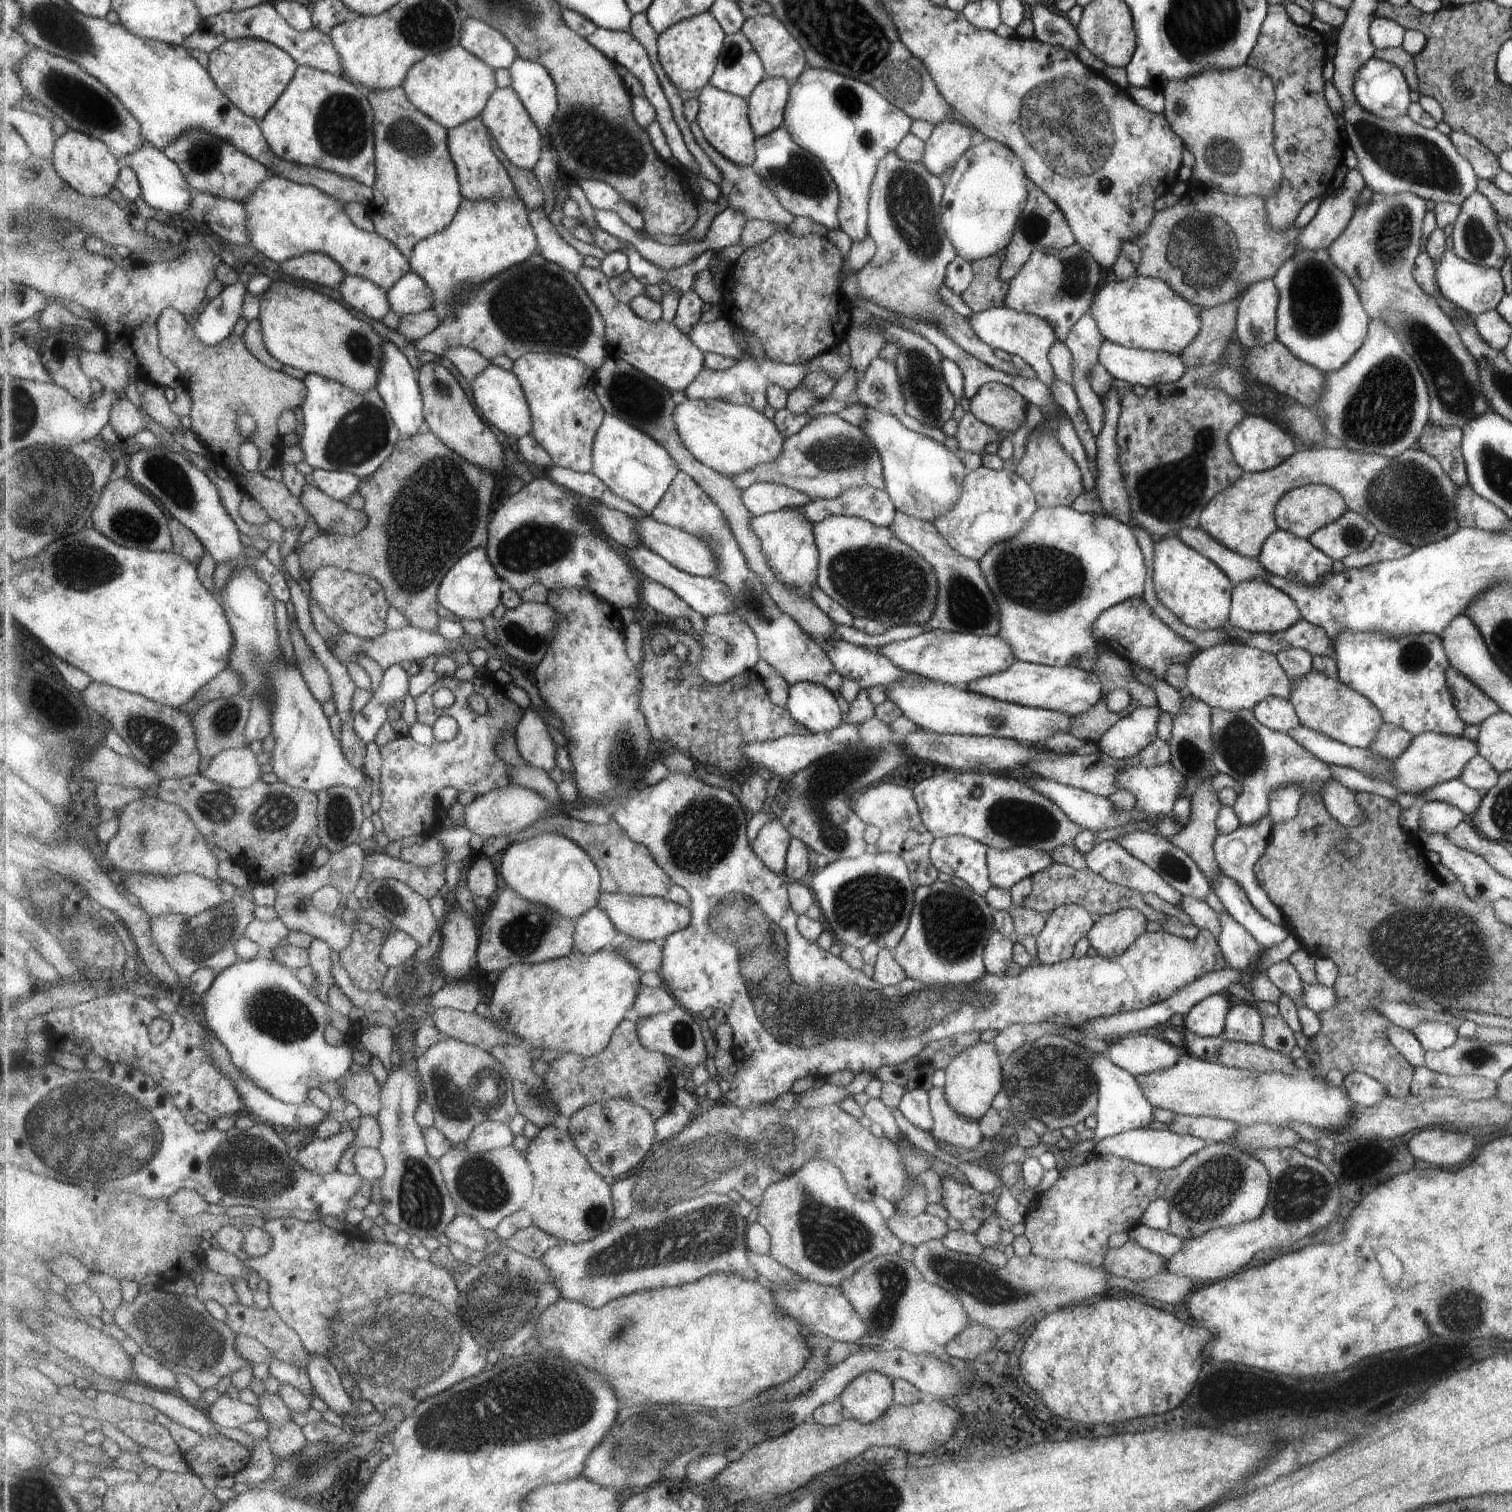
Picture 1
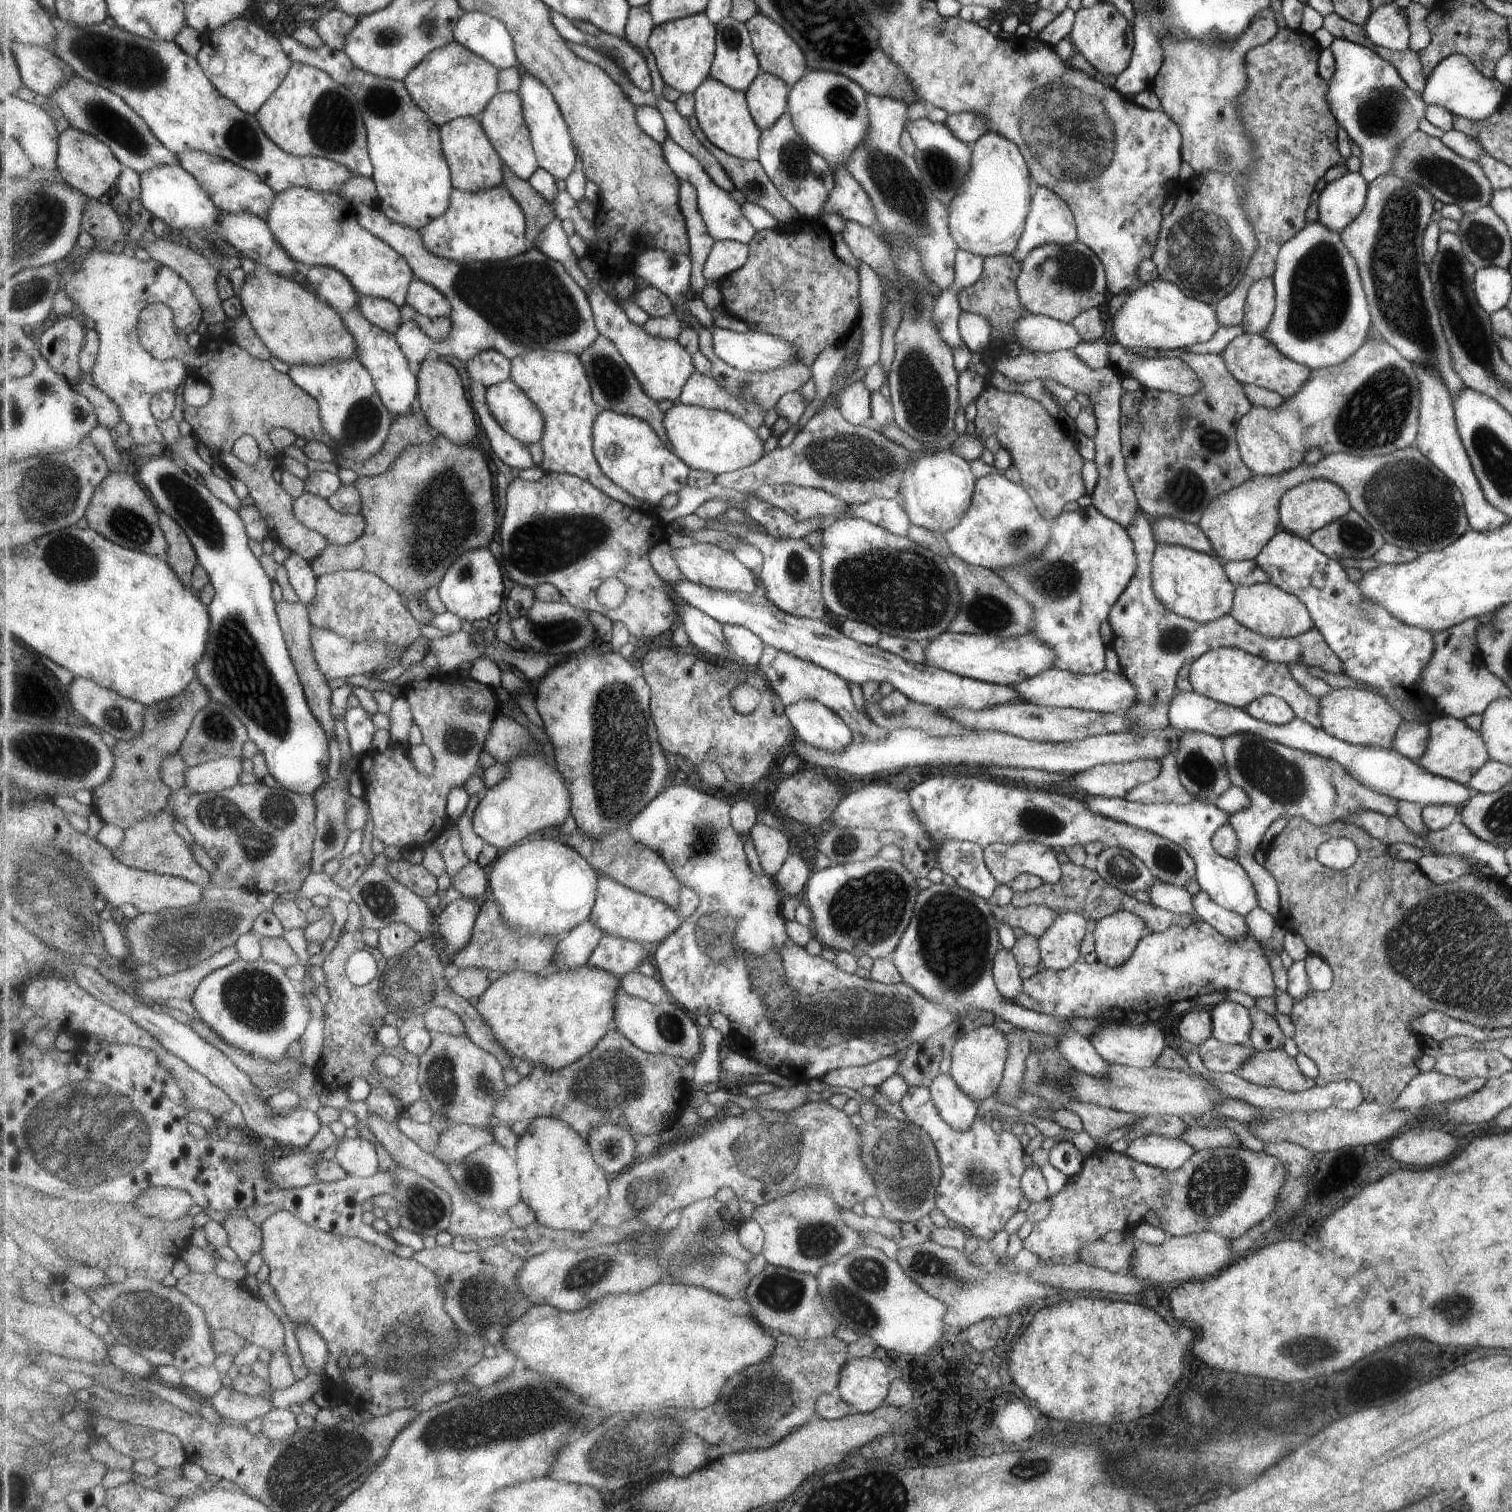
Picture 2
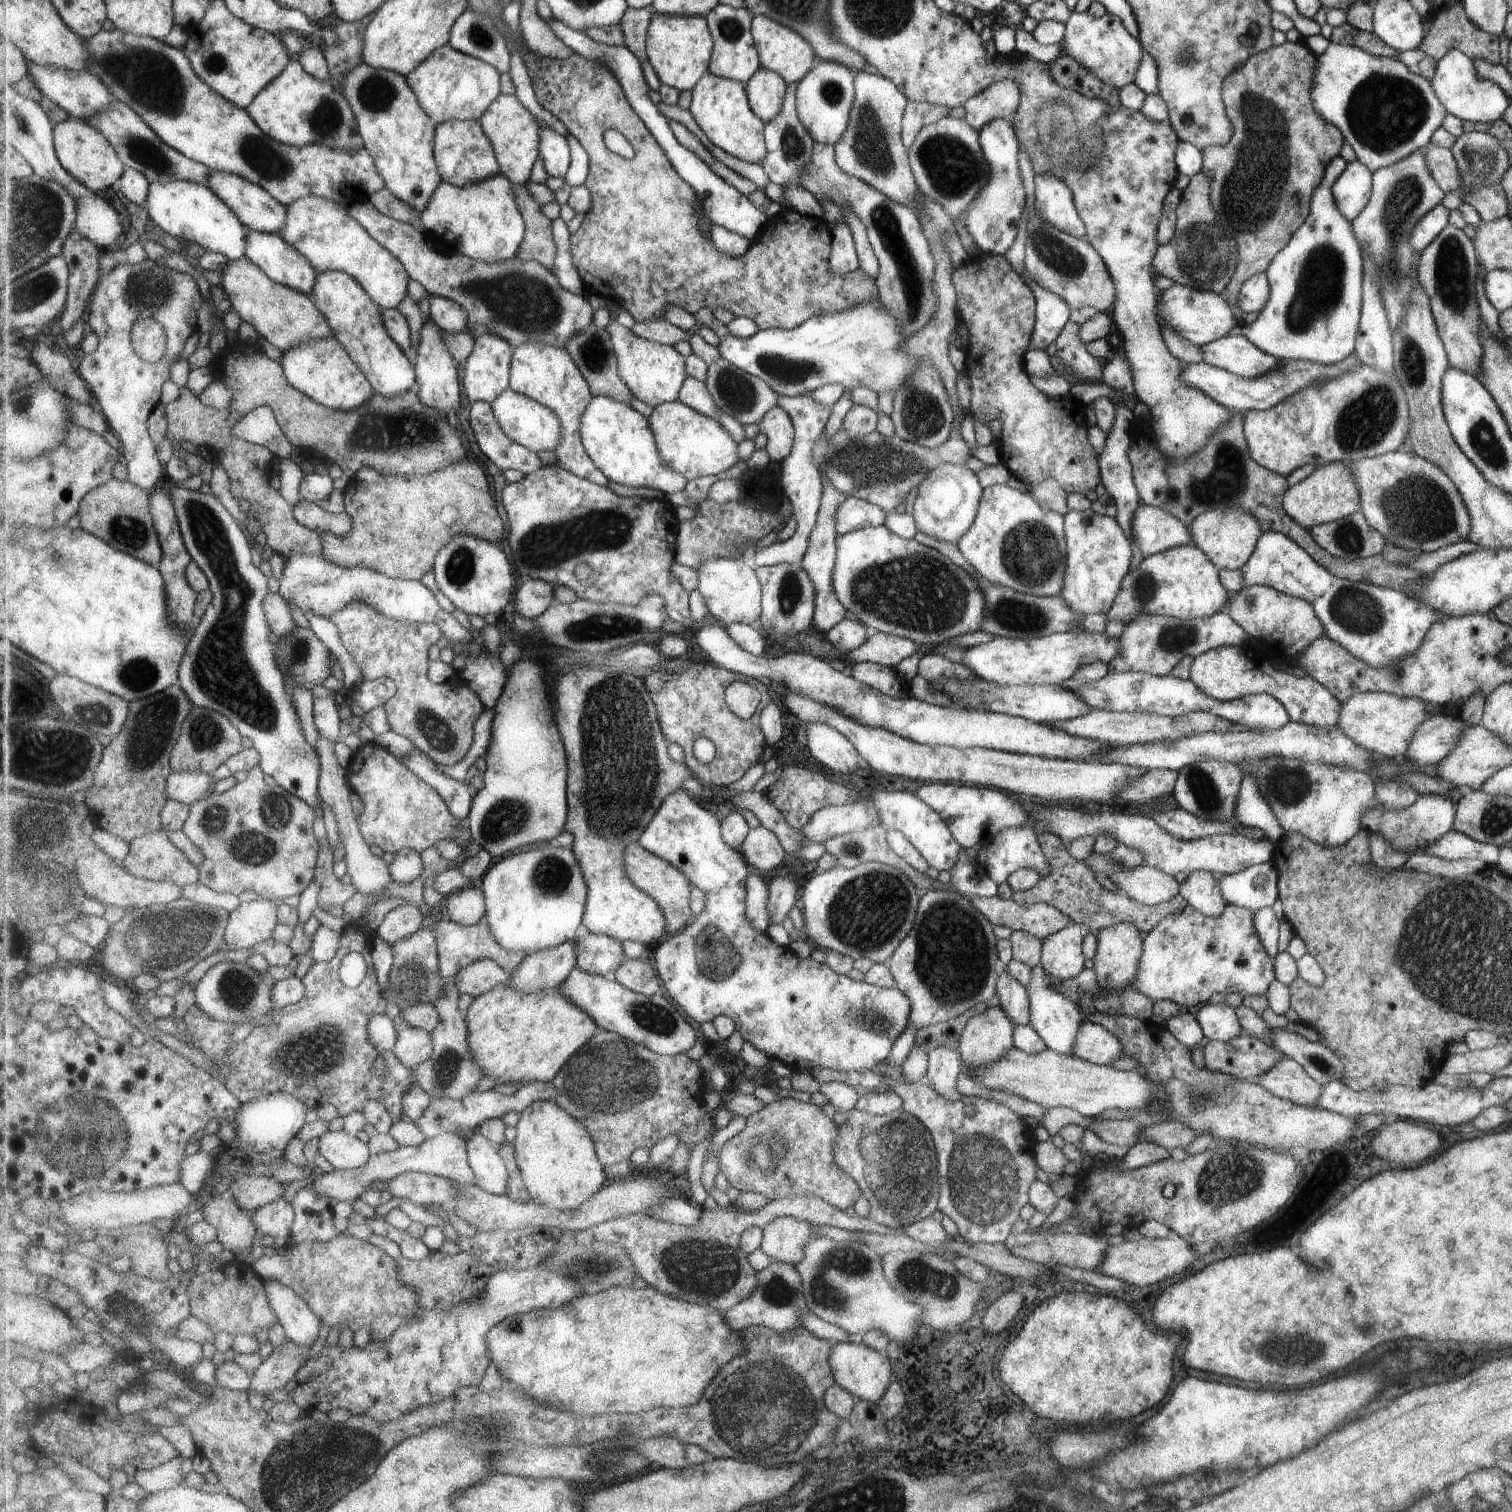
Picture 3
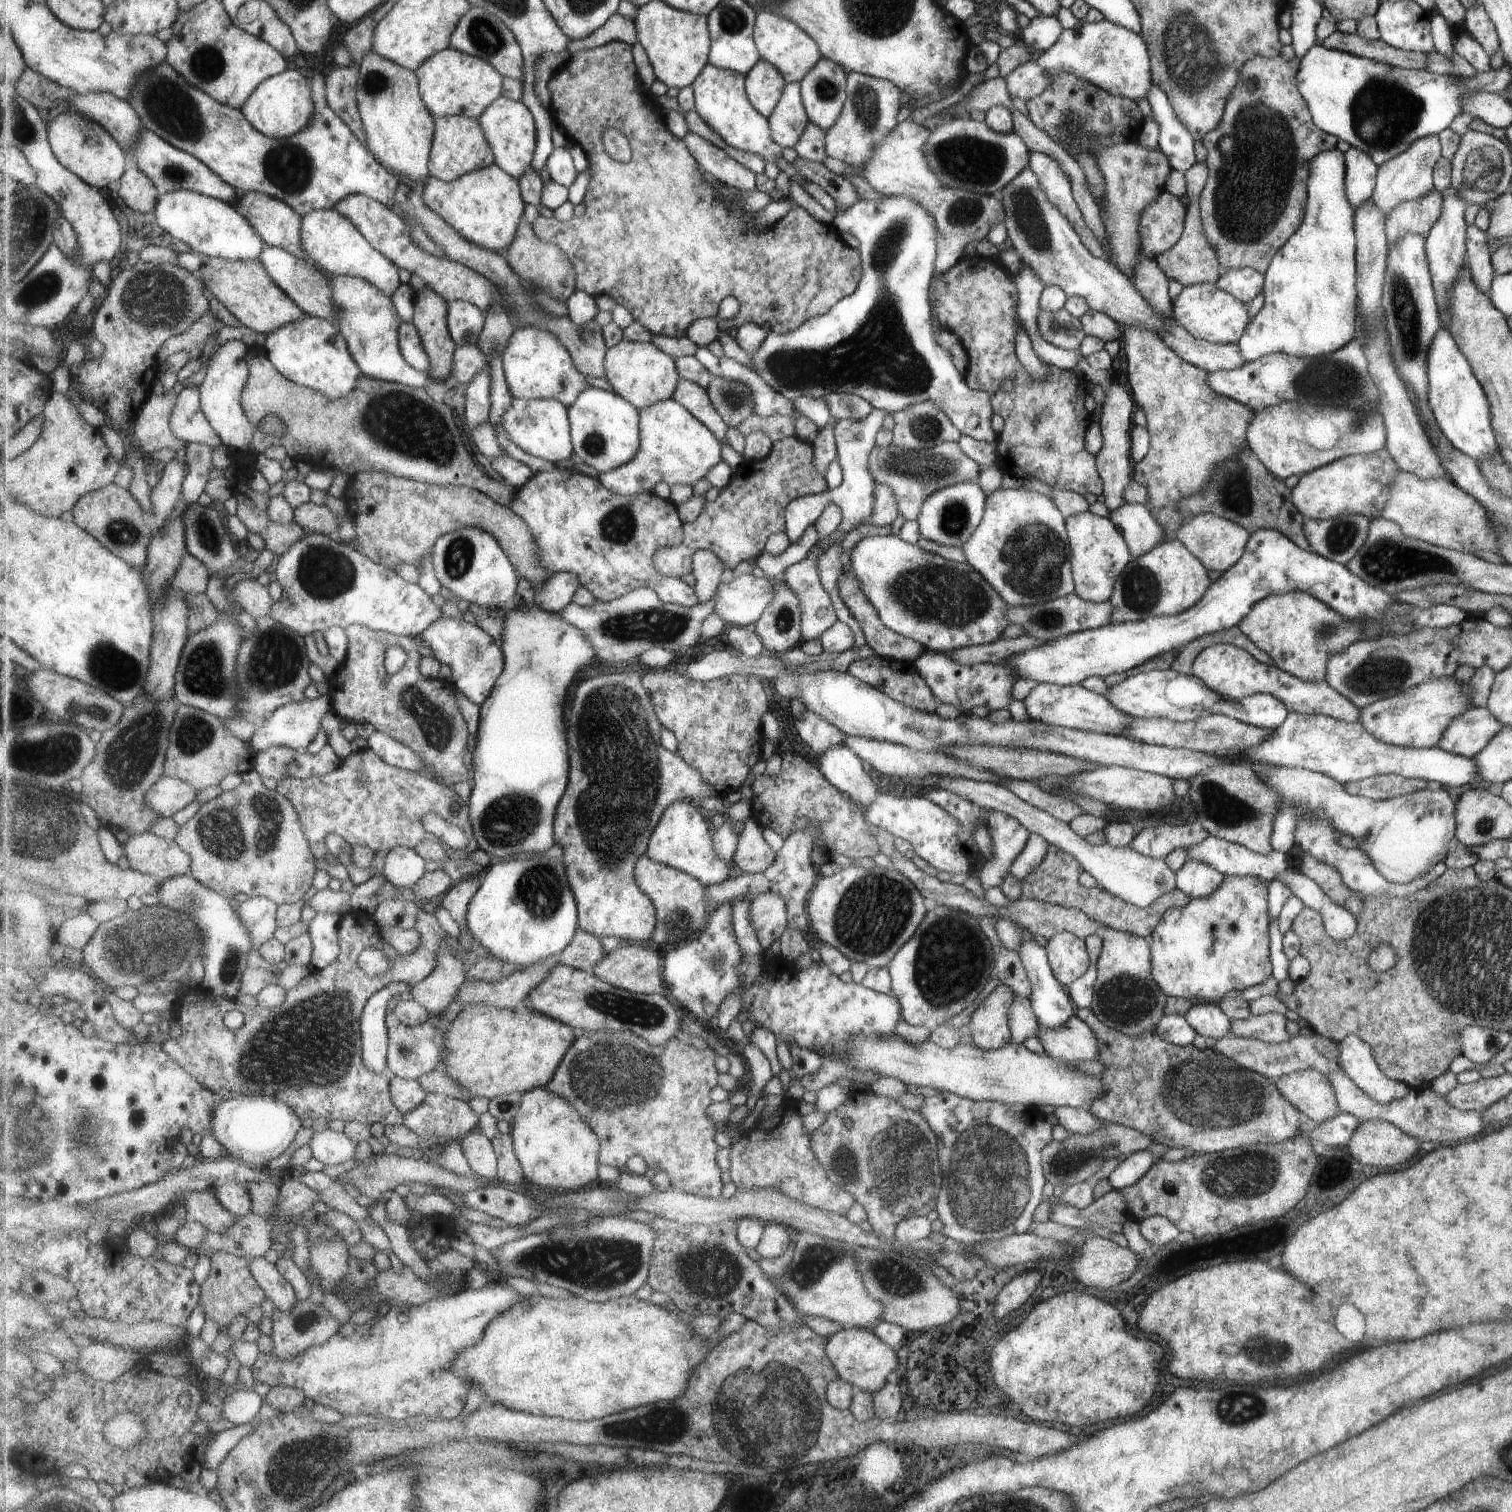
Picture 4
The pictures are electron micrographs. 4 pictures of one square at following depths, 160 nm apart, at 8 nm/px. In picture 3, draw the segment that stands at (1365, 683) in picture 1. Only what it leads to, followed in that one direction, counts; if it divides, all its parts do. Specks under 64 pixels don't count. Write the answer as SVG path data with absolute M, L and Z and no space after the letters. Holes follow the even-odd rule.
M1265 531L1256 540L1252 554L1247 562L1239 568L1243 587L1263 585L1274 588L1277 592L1301 598L1308 601L1316 611L1325 628L1325 636L1337 641L1345 647L1353 656L1359 657L1372 667L1382 667L1396 658L1407 656L1416 651L1416 648L1423 642L1428 628L1443 618L1442 612L1423 604L1417 599L1405 596L1399 591L1374 585L1367 581L1350 581L1336 577L1328 569L1312 559L1296 542L1289 537L1283 536L1280 532Z

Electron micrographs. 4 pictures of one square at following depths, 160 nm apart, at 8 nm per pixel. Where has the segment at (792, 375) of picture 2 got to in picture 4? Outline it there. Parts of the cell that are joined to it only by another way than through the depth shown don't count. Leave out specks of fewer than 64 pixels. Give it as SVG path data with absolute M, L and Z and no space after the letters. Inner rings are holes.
M713 377L707 392L730 428L738 427L743 419L754 414L756 402L749 385Z

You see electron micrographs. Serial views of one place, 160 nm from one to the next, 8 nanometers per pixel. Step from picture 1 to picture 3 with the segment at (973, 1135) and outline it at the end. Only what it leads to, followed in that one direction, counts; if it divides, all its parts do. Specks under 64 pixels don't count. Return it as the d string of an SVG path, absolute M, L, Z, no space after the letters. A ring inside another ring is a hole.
M936 1046L924 1054L923 1076L929 1086L948 1101L959 1100L956 1090L958 1074L962 1072L962 1062L956 1049L951 1046Z

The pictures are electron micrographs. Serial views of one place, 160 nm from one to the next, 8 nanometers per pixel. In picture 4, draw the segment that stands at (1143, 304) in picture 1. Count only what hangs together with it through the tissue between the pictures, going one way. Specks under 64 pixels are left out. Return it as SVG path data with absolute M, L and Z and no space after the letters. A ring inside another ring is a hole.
M1213 283L1184 286L1172 303L1171 314L1197 339L1218 345L1237 343L1244 328L1251 322L1247 317L1247 304L1237 300L1231 293L1218 289Z

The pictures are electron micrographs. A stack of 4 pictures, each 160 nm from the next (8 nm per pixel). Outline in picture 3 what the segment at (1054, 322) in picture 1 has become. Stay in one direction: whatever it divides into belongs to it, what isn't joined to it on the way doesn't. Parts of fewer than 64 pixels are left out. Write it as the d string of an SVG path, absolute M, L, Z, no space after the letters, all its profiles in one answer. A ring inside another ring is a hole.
M1035 207L1025 222L1024 267L1028 276L1039 282L1039 286L1058 294L1071 311L1081 307L1093 307L1099 312L1107 310L1114 302L1116 292L1100 253L1085 238L1078 239L1049 224Z

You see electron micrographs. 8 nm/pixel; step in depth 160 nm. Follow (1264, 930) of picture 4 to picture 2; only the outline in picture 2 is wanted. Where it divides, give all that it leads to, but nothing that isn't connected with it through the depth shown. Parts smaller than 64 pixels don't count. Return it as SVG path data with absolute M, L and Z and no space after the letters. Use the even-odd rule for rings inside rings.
M1193 919L1186 927L1171 926L1158 933L1145 934L1137 943L1132 956L1119 967L1108 967L1099 961L1087 964L1081 958L1071 967L1054 971L1040 968L1029 978L1022 979L1020 993L1011 1001L1030 1011L1056 1017L1093 1017L1097 1012L1120 1008L1128 1013L1146 1013L1159 1005L1169 1008L1178 1000L1194 1000L1201 994L1215 992L1243 993L1252 999L1270 997L1276 991L1275 978L1266 960L1262 946L1251 935L1241 935L1235 940L1222 935L1201 919Z

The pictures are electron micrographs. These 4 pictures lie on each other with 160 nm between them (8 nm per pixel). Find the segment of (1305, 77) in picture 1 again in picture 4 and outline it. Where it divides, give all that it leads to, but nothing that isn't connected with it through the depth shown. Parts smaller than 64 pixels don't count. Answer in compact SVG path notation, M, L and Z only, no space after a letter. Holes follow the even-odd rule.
M1277 55L1275 58L1253 56L1241 66L1240 78L1232 94L1228 96L1227 102L1224 104L1224 112L1221 115L1220 122L1216 124L1204 138L1200 141L1206 150L1205 166L1208 168L1207 182L1204 184L1203 190L1200 192L1198 200L1200 208L1200 219L1203 225L1205 238L1208 239L1209 246L1213 249L1217 260L1220 261L1220 270L1228 271L1232 268L1252 268L1254 271L1263 274L1279 248L1283 247L1288 238L1300 226L1301 219L1304 218L1304 208L1308 204L1308 168L1311 164L1312 156L1318 152L1335 148L1337 137L1323 132L1313 124L1312 115L1308 111L1308 105L1305 104L1304 97L1300 95L1300 91L1296 85L1296 72L1300 59L1293 56L1290 59L1283 60Z

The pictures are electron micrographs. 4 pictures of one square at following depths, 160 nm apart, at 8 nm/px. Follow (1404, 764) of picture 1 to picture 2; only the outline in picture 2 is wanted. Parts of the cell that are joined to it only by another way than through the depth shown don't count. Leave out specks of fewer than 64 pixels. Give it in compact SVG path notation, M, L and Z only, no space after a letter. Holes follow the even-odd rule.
M1437 714L1429 725L1429 740L1426 751L1415 762L1432 775L1466 786L1475 772L1489 760L1485 740L1479 731L1467 727L1463 720L1449 715Z

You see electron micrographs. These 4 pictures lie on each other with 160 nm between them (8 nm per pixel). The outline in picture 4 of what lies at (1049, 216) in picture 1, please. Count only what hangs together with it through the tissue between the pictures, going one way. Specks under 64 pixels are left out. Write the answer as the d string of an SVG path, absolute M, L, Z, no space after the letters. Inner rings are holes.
M1030 151L1028 167L1036 173L1044 195L1060 210L1061 214L1069 221L1069 224L1079 234L1093 256L1098 259L1104 254L1100 241L1096 239L1092 229L1084 223L1084 217L1080 213L1079 206L1071 196L1067 176L1061 172L1059 164L1051 157L1037 151Z

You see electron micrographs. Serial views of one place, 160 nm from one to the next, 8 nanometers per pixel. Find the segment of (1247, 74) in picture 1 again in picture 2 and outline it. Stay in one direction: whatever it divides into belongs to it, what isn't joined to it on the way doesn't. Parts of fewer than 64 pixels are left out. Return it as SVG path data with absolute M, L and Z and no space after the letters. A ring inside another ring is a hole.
M1269 8L1256 12L1248 27L1234 40L1234 43L1204 43L1197 37L1190 39L1170 39L1163 37L1160 47L1163 49L1163 63L1156 72L1152 91L1160 102L1160 110L1180 128L1183 142L1181 143L1181 156L1194 170L1194 174L1201 171L1217 171L1226 176L1237 176L1252 163L1250 154L1250 137L1242 127L1236 110L1236 96L1241 95L1248 86L1246 55L1253 47L1259 47L1271 40L1277 28L1275 26L1274 12Z

